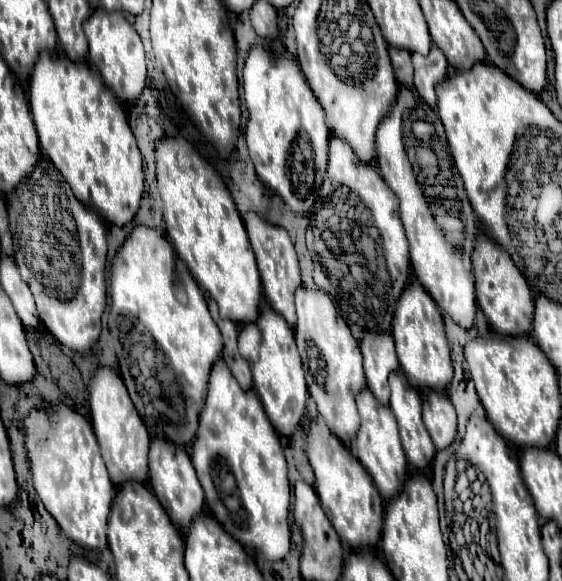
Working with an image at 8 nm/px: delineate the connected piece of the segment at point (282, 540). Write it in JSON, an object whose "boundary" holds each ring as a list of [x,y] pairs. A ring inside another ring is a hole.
{"boundary":[[[222,358],[210,372],[208,396],[190,458],[204,488],[206,504],[224,530],[244,548],[262,552],[266,560],[286,560],[292,550],[292,534],[288,522],[290,486],[284,448],[256,392],[244,392]]]}

